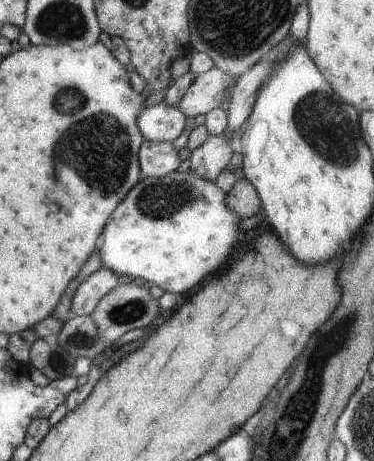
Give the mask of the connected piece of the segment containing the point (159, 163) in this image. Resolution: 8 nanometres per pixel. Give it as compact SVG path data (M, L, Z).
M143 141L138 149L139 171L147 177L161 177L175 171L181 162L171 142Z

